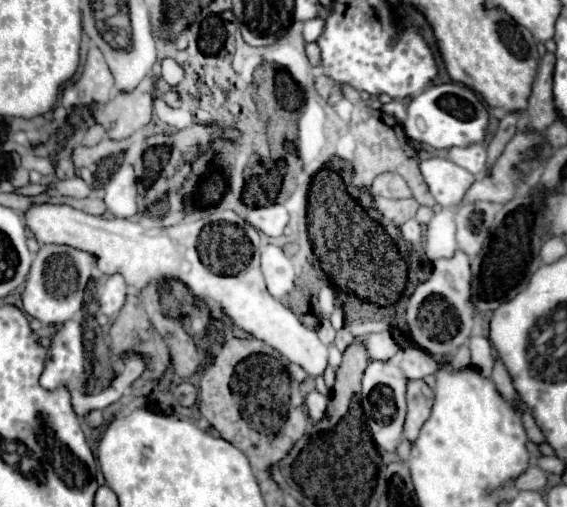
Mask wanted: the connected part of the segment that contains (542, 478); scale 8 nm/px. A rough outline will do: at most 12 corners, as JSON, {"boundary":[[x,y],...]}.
{"boundary":[[530,465],[516,477],[514,487],[542,489],[546,475],[538,465]]}

